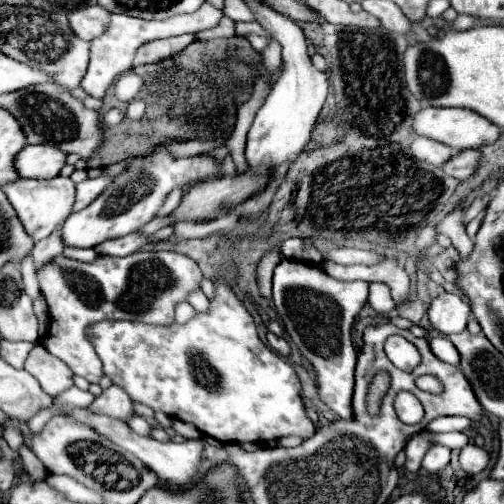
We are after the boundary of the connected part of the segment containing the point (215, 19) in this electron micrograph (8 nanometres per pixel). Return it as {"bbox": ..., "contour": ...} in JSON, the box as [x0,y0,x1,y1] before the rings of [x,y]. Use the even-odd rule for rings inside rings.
{"bbox":[82,3,224,99],"contour":[[[204,3],[196,13],[176,15],[166,21],[146,21],[146,19],[134,19],[130,15],[112,15],[110,27],[100,37],[92,39],[90,65],[88,65],[88,73],[82,79],[82,89],[92,97],[102,99],[106,95],[108,87],[114,83],[114,79],[120,73],[132,69],[132,59],[140,45],[154,41],[154,39],[166,39],[166,37],[176,37],[176,35],[184,35],[184,33],[198,33],[204,29],[212,29],[220,23],[222,17],[224,17],[224,13],[210,3]]]}

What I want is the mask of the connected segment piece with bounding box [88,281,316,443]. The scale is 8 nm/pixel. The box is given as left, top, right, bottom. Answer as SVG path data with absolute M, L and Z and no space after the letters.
M222 281L216 283L216 297L210 303L210 311L198 313L186 325L172 323L168 327L156 327L140 321L102 321L88 327L88 337L104 363L104 375L122 387L132 401L162 411L172 419L192 423L204 435L222 443L264 443L288 435L308 439L316 431L300 399L300 381L294 369L260 341L252 315Z

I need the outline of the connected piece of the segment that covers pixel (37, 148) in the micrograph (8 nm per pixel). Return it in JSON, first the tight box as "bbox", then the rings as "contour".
{"bbox":[14,145,66,179],"contour":[[[26,145],[14,161],[20,177],[52,179],[66,165],[66,153],[54,145]]]}

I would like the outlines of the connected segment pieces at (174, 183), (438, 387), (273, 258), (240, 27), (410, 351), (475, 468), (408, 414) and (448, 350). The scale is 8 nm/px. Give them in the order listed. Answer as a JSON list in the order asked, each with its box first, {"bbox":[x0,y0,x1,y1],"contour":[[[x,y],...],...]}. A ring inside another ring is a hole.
[{"bbox":[62,145,220,247],"contour":[[[166,145],[154,149],[152,155],[130,159],[132,165],[128,171],[118,175],[112,185],[90,203],[90,207],[72,213],[62,225],[62,241],[68,247],[96,247],[102,241],[118,239],[128,233],[134,233],[138,227],[156,217],[156,211],[164,203],[166,195],[174,187],[190,187],[198,181],[216,177],[220,173],[220,163],[212,157],[184,157],[174,159],[168,155]]]},{"bbox":[416,375,442,393],"contour":[[[422,375],[416,379],[416,383],[422,391],[428,391],[428,393],[440,393],[442,391],[442,383],[434,375]]]},{"bbox":[258,251,282,297],"contour":[[[270,251],[270,253],[258,263],[258,287],[260,287],[260,293],[262,293],[264,297],[272,297],[272,271],[274,271],[274,267],[276,267],[280,261],[282,261],[282,255]]]},{"bbox":[236,23,270,37],"contour":[[[238,23],[238,25],[236,25],[236,33],[238,33],[238,35],[242,35],[242,33],[256,33],[256,35],[270,37],[258,23]]]},{"bbox":[386,335,422,371],"contour":[[[398,335],[386,339],[386,355],[402,371],[414,371],[414,367],[422,359],[418,349],[410,341],[406,341],[404,337],[398,337]]]},{"bbox":[460,443,490,475],"contour":[[[468,443],[462,451],[460,451],[460,467],[468,473],[468,475],[476,475],[480,471],[484,471],[490,463],[490,455],[488,451],[476,447],[474,443]]]},{"bbox":[394,391,422,423],"contour":[[[406,391],[398,393],[394,399],[394,409],[402,423],[414,423],[422,419],[422,405],[412,393],[406,393]]]},{"bbox":[430,337,460,367],"contour":[[[432,337],[430,339],[430,349],[434,351],[434,355],[446,363],[452,363],[458,367],[460,357],[458,357],[458,349],[454,349],[454,343],[448,337]]]}]

